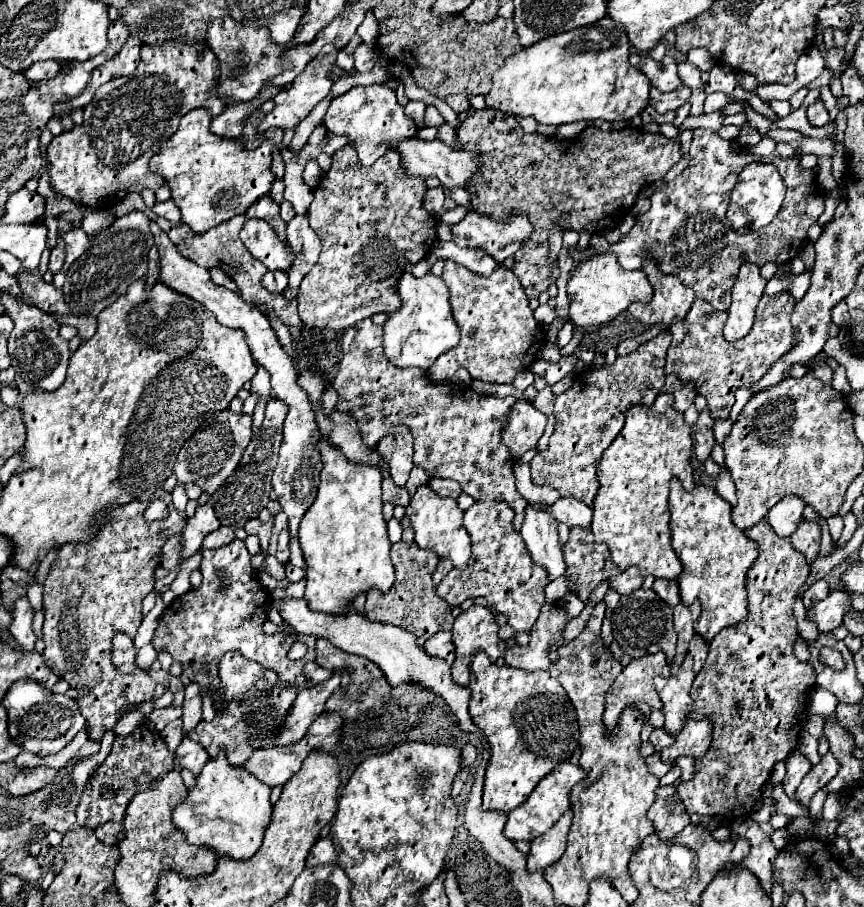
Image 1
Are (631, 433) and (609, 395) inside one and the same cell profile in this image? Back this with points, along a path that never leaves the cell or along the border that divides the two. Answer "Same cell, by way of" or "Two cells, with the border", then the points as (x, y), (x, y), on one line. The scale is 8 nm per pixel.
Two cells, with the border (608, 448), (622, 430), (625, 423), (625, 414), (628, 412), (628, 409), (631, 409), (634, 405), (647, 405)

